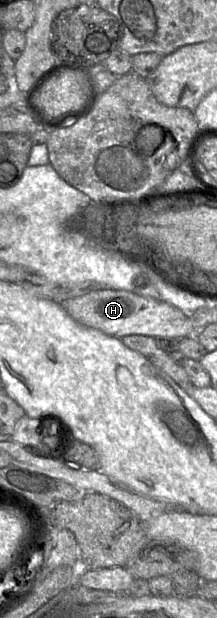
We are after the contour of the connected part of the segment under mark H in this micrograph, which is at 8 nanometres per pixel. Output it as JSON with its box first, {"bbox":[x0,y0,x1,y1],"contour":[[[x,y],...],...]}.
{"bbox":[63,290,196,339],"contour":[[[97,290],[66,301],[63,307],[78,323],[120,339],[128,335],[174,339],[196,336],[191,319],[181,310],[167,302],[132,291]]]}

